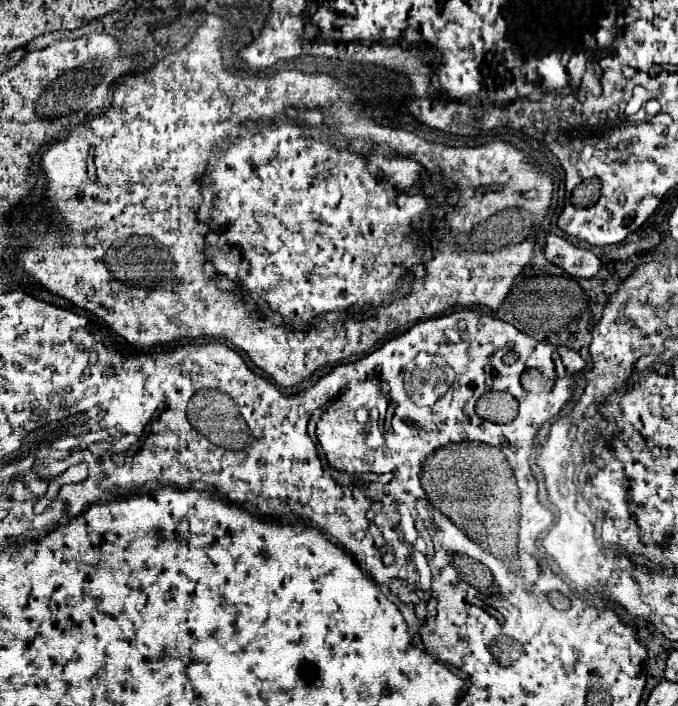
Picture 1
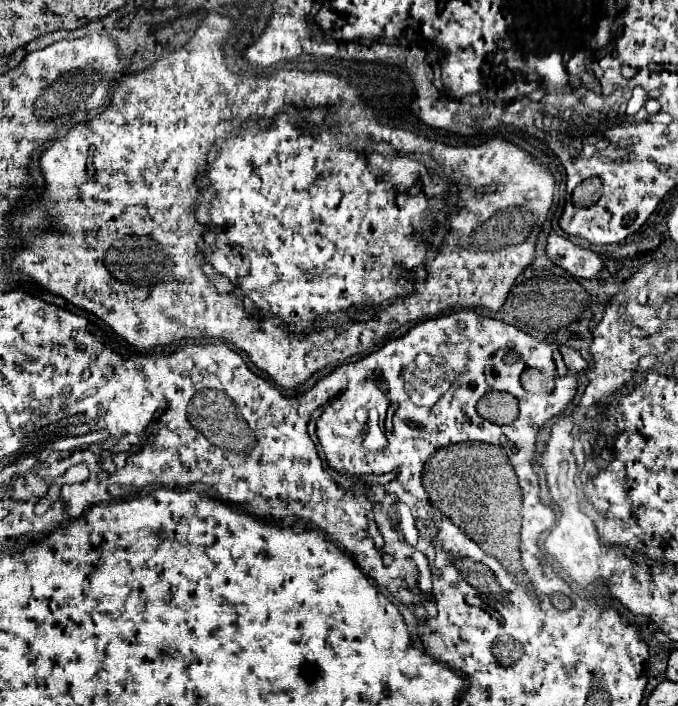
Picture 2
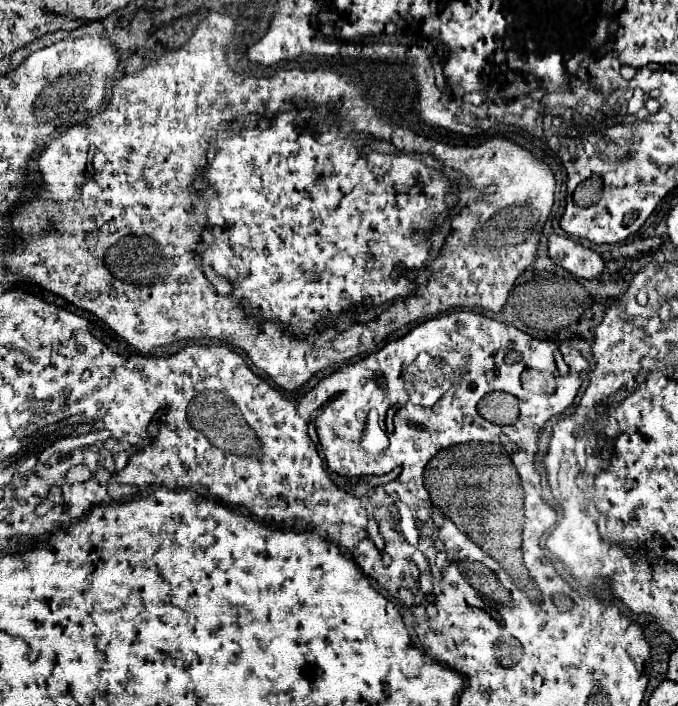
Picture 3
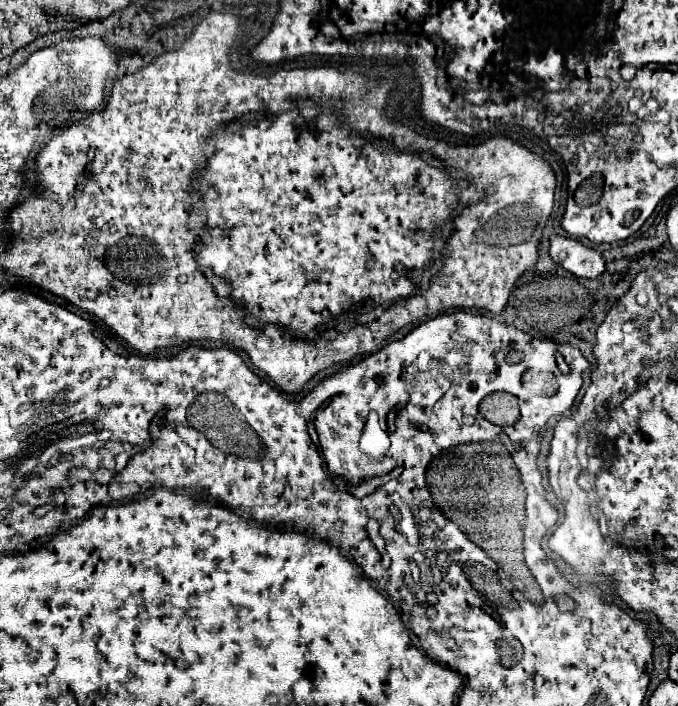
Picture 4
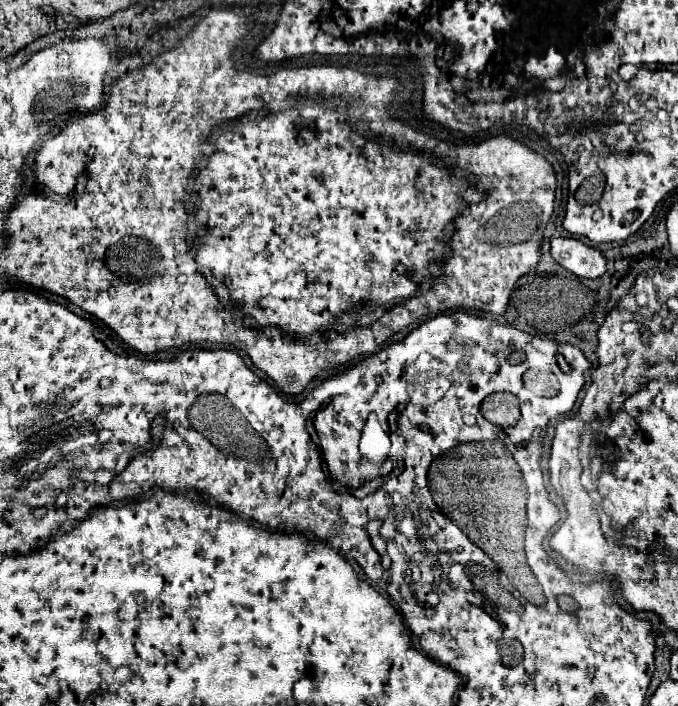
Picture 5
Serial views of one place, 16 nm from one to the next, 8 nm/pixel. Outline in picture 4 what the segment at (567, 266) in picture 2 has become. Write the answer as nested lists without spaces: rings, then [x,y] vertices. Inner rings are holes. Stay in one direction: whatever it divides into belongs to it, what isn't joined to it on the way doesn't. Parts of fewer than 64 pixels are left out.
[[[552,236],[550,238],[550,256],[556,264],[564,266],[578,278],[598,278],[606,270],[602,254],[594,248],[584,246],[580,240]]]

